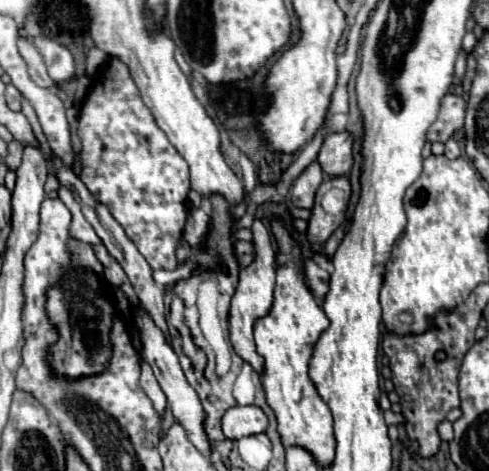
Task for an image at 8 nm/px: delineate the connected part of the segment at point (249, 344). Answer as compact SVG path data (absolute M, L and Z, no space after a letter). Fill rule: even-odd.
M253 219L251 225L253 233L253 247L255 247L255 259L251 265L239 271L239 283L235 287L235 293L231 297L231 307L229 307L229 333L231 333L231 345L235 353L253 365L257 373L263 371L263 357L257 355L255 351L255 341L253 341L253 323L259 317L265 317L269 313L271 303L273 303L273 289L275 289L275 251L271 247L271 237L267 227L261 223L261 219Z

